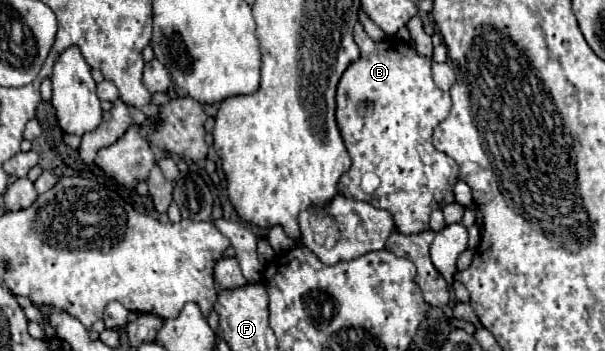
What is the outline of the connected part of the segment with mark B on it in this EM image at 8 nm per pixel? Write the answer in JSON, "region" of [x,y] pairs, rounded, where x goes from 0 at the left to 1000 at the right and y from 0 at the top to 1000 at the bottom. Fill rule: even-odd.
{"region":[[[593,63],[583,80],[583,108],[597,142],[597,160],[574,188],[557,245],[557,359],[583,456],[580,484],[560,513],[560,553],[610,575],[620,593],[643,598],[663,667],[702,661],[709,655],[709,610],[749,575],[749,530],[759,513],[759,473],[752,467],[752,456],[719,427],[719,416],[712,410],[716,365],[742,325],[742,262],[732,262],[719,245],[712,222],[712,165],[693,160],[686,137],[679,137],[666,114],[617,120]],[[607,490],[626,501],[626,536],[613,553],[597,536],[597,507]]]}

